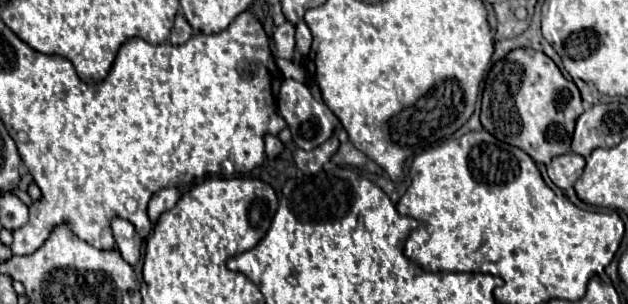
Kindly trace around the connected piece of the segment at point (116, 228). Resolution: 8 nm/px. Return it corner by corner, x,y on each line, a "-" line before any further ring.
115,216
111,222
111,230
113,230
113,236
115,236
115,242
117,242
121,256
131,266
135,266
141,258
141,238
139,238
135,226
131,226
131,222
127,222
125,218

